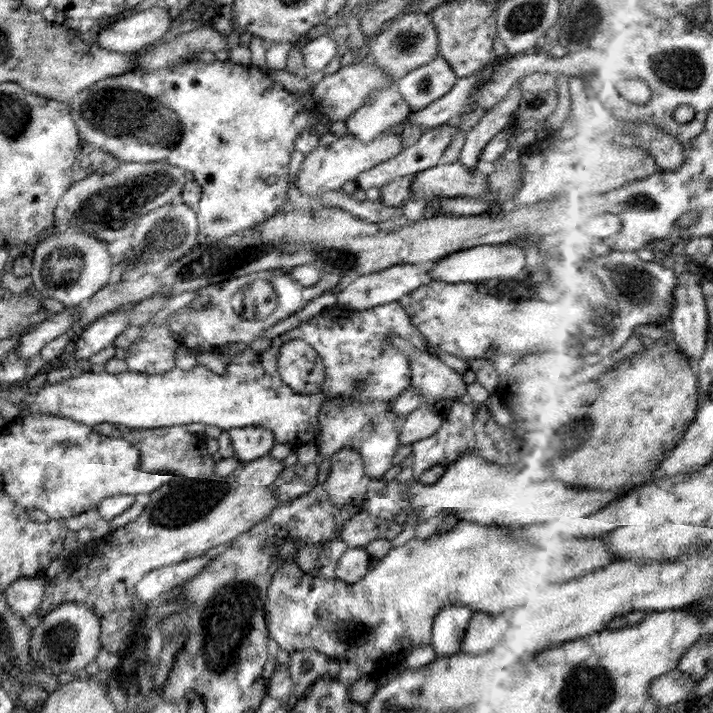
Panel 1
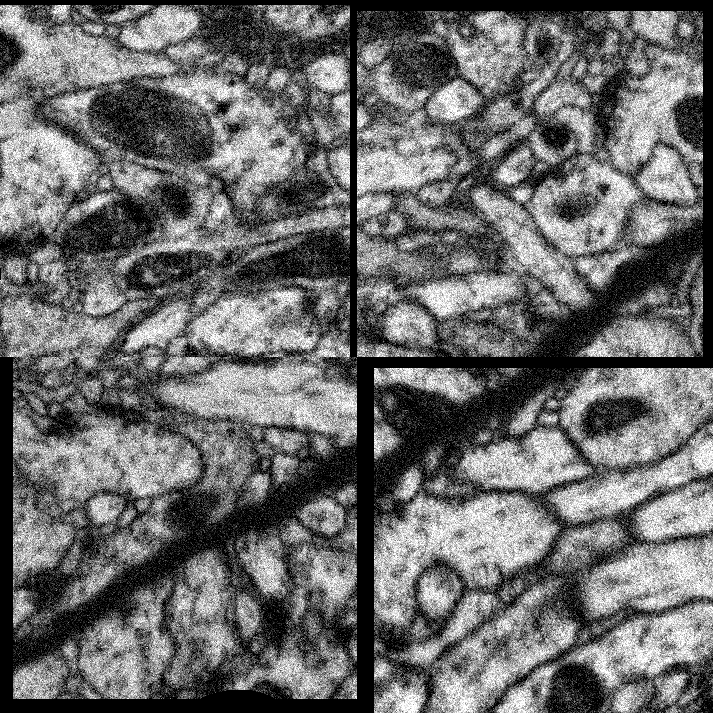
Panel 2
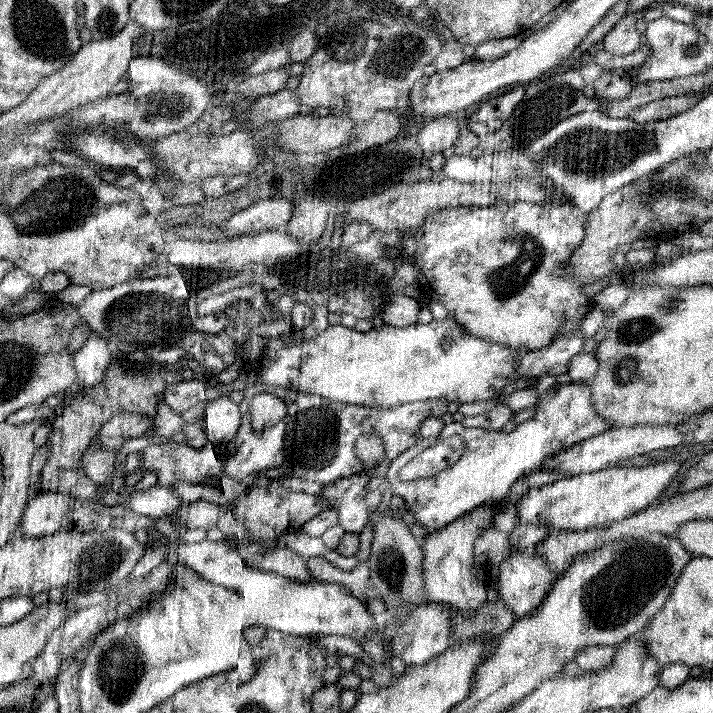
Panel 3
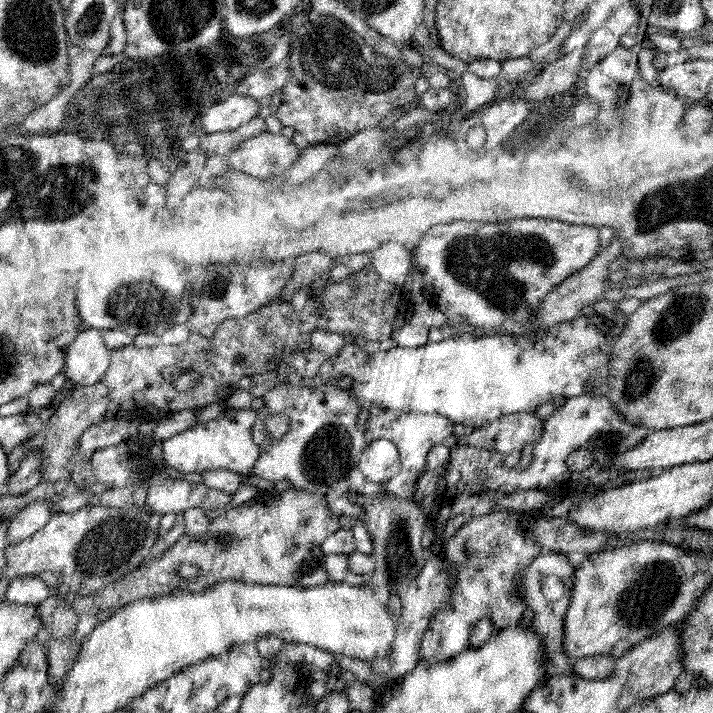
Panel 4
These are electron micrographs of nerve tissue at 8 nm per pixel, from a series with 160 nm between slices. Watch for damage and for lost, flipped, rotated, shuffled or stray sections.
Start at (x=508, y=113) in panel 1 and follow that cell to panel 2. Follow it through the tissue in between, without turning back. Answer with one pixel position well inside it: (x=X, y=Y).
(x=569, y=93)

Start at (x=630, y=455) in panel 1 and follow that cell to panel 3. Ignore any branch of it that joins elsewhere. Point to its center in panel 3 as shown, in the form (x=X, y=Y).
(x=672, y=353)

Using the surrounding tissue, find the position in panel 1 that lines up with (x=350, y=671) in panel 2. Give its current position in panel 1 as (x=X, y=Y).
(x=367, y=712)

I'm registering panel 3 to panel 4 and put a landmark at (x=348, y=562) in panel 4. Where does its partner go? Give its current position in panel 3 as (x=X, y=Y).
(x=337, y=546)

